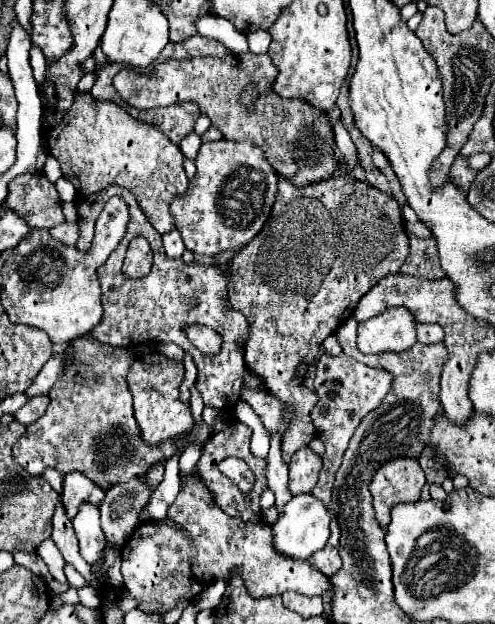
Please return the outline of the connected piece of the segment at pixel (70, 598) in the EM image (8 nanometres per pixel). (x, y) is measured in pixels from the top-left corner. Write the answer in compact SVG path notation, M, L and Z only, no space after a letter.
M70 588L66 594L62 594L62 596L58 596L58 598L52 598L52 600L50 600L50 608L54 608L56 604L80 604L80 598L78 598L76 590L74 590L74 588Z

